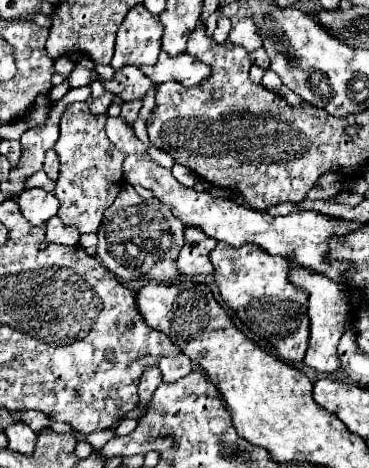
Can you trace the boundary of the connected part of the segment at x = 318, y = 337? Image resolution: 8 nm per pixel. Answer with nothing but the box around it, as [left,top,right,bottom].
[285,255,349,373]

